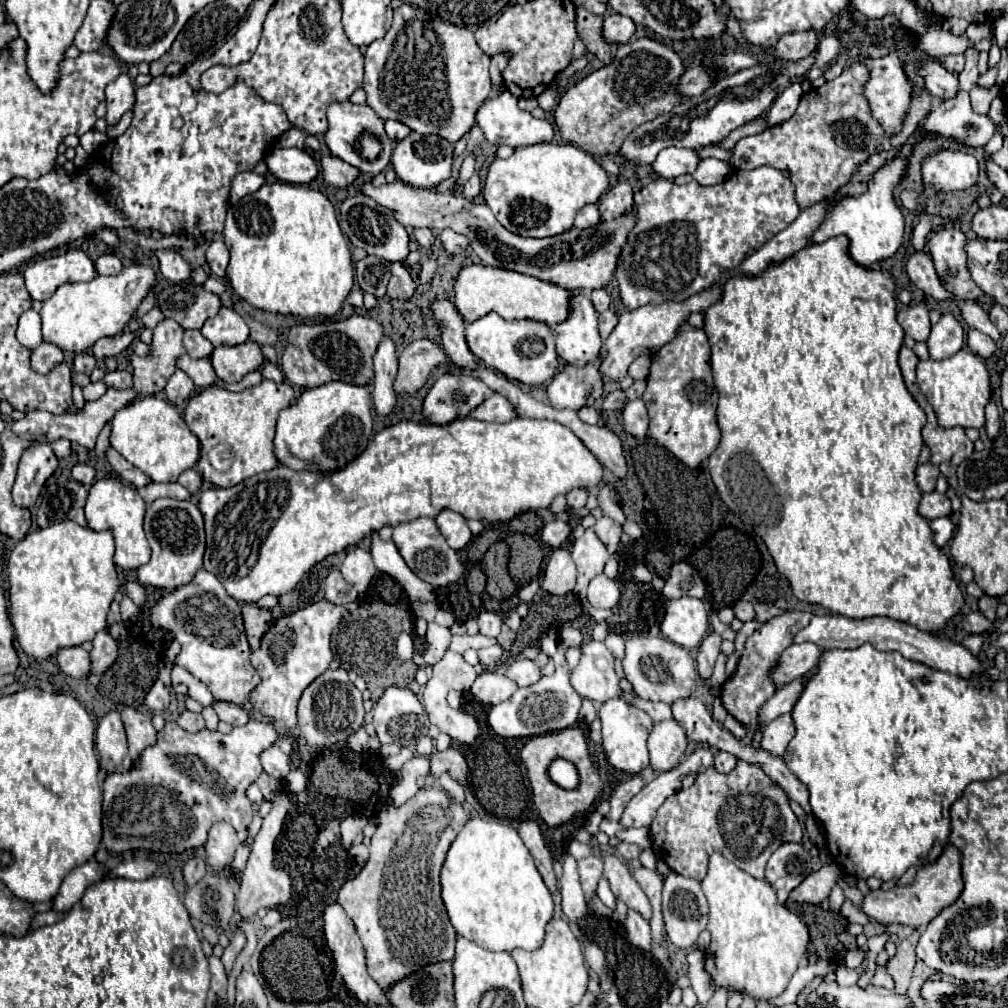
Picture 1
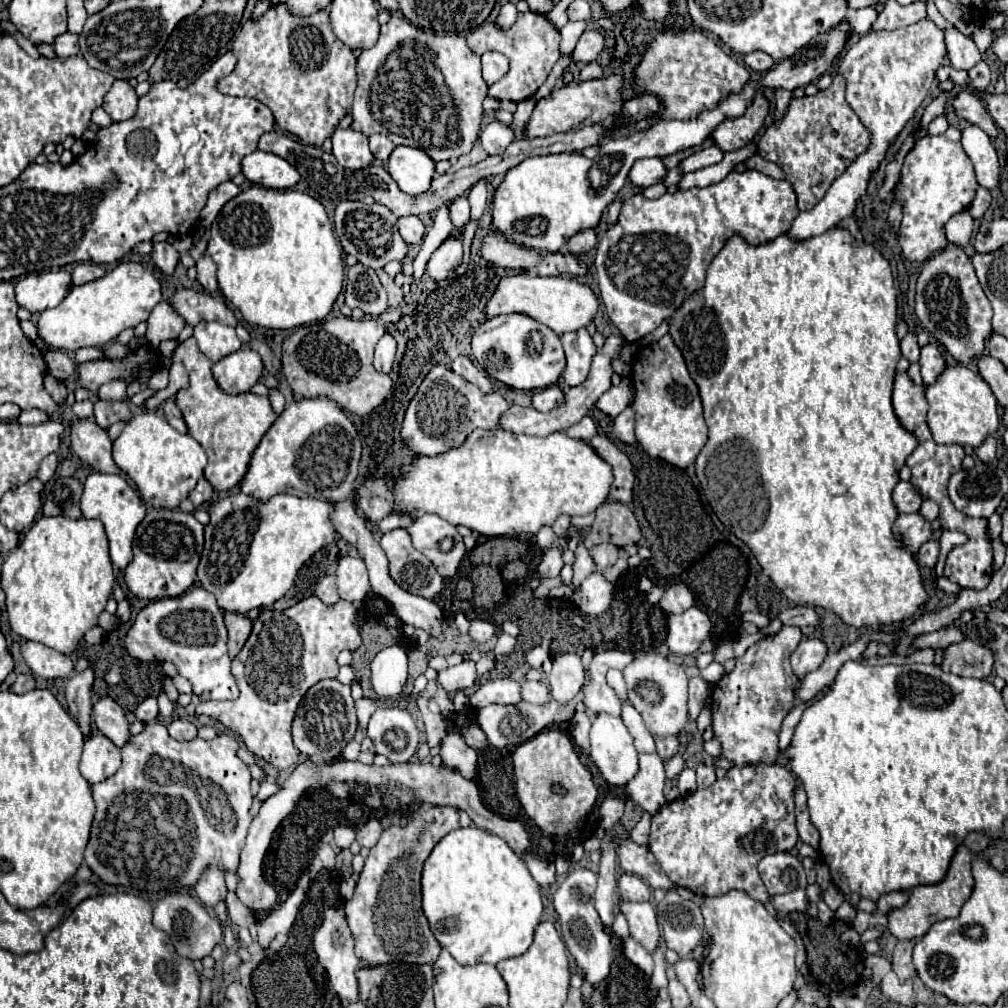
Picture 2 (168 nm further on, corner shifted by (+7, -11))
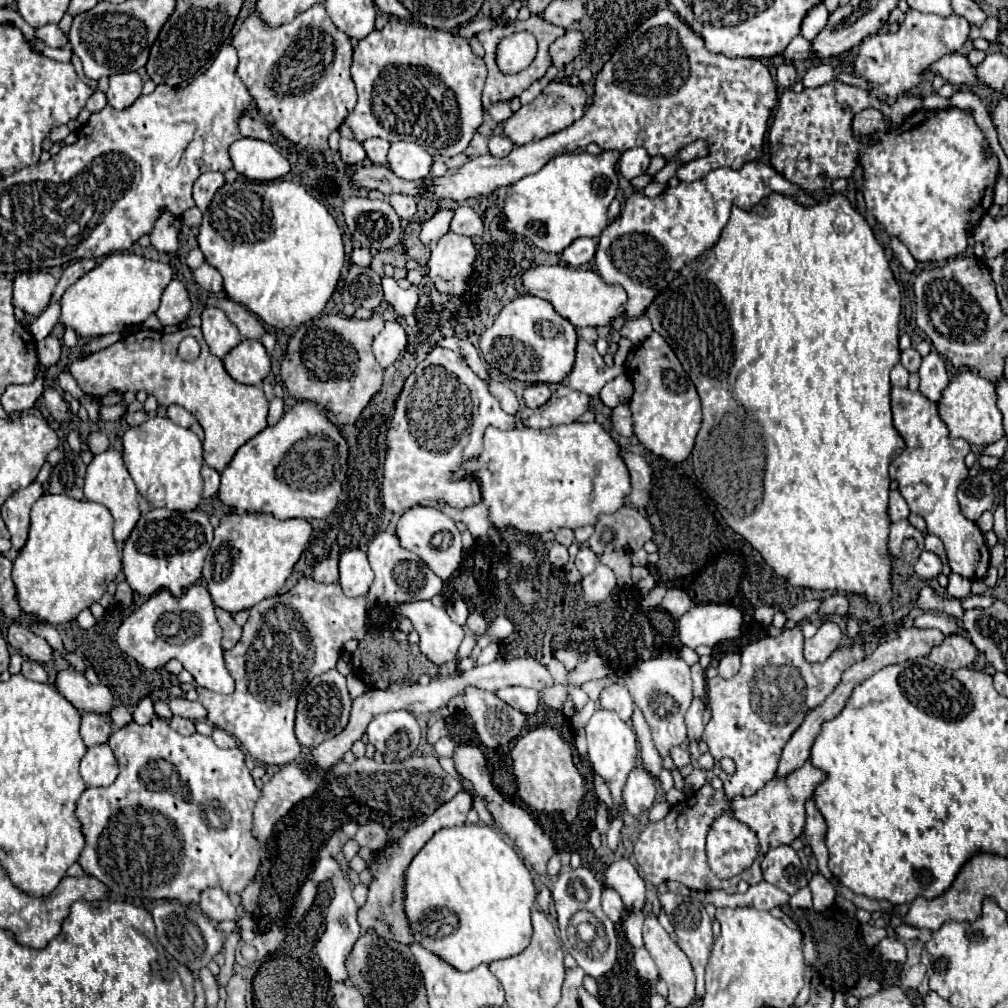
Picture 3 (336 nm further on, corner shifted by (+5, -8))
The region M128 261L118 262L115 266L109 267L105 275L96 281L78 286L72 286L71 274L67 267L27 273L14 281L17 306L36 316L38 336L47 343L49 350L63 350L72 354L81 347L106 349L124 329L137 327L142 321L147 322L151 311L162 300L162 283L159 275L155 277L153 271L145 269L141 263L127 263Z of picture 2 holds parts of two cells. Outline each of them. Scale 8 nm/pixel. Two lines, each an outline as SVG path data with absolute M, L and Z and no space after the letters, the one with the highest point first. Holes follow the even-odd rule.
M128 261L109 267L96 281L72 286L57 307L45 309L36 316L38 336L47 343L49 350L72 354L81 347L106 349L124 329L147 322L151 311L162 300L161 278L155 277L153 271L145 269L141 263Z
M67 267L27 273L14 281L17 306L34 316L57 307L71 289L71 274Z

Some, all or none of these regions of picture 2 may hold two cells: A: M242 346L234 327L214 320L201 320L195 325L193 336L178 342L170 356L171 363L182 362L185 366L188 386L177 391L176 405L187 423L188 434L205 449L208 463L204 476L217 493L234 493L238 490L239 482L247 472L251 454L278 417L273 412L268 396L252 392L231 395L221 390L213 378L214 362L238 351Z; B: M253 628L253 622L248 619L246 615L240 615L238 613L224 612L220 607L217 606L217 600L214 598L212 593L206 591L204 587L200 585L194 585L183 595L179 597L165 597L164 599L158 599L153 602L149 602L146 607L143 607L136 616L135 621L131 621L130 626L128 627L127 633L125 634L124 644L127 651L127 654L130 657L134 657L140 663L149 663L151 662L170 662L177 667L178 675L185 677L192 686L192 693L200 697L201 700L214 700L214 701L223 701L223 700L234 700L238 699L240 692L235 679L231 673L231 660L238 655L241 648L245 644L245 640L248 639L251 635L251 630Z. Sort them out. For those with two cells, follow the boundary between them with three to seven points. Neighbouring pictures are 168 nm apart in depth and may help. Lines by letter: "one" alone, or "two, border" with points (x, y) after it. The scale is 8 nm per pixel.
A: two, border (194, 336), (198, 348), (214, 361)
B: two, border (224, 612), (223, 624), (227, 633), (227, 654), (231, 658)

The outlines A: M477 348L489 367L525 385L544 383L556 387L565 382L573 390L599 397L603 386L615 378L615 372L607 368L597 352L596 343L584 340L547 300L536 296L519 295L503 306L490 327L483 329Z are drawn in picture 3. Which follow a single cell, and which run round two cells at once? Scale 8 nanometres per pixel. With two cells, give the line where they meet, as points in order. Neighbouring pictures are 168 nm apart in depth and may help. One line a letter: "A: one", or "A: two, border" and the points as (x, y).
A: two, border (578, 335), (575, 344), (574, 360), (570, 371), (565, 377), (565, 381)

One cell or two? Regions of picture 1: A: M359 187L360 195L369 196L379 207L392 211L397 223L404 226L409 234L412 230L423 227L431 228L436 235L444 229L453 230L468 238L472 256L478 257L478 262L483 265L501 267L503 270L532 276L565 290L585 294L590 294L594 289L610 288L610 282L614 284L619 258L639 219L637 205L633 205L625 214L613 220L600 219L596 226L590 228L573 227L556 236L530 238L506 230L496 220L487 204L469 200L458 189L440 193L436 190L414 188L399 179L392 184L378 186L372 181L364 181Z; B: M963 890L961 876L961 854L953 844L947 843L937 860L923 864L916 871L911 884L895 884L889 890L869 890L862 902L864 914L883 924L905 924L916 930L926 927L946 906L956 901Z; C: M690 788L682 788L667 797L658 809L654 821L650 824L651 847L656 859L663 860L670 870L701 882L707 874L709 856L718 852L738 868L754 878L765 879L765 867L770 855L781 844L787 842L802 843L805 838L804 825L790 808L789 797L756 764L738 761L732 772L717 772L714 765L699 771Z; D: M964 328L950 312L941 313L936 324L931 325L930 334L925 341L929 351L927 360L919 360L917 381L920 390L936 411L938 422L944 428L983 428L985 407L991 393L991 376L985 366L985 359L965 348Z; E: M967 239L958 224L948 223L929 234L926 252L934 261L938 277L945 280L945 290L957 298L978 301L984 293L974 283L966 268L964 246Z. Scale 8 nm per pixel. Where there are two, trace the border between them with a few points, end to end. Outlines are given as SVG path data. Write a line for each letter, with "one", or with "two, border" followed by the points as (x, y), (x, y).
A: one
B: one
C: one
D: two, border (964, 347), (943, 359), (928, 357)
E: one

